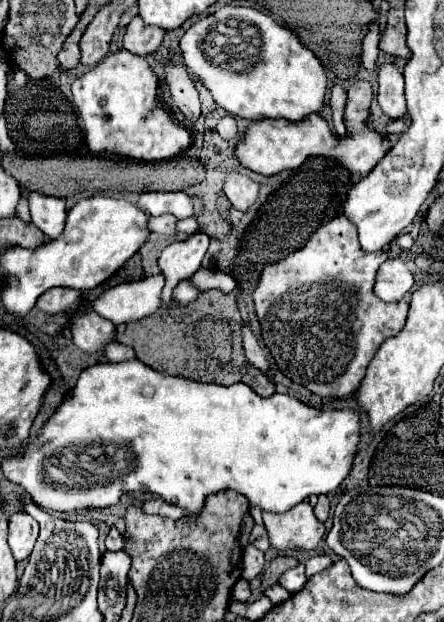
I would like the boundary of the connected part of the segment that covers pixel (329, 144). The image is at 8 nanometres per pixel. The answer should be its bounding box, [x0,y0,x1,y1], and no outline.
[234,80,388,176]

